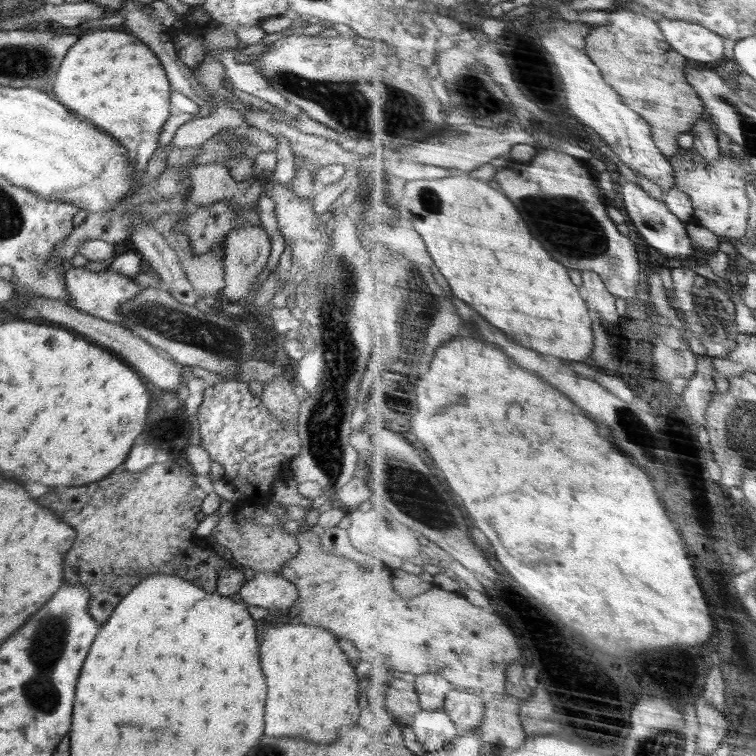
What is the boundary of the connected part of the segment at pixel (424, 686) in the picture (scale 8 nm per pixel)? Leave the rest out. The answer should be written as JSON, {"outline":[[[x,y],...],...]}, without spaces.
{"outline":[[[438,673],[417,676],[413,679],[421,696],[422,708],[428,712],[445,708],[448,695],[456,689],[448,678]]]}

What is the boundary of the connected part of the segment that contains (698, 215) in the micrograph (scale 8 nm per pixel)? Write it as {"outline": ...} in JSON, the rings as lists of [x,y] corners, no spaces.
{"outline":[[[733,144],[730,148],[734,154],[720,157],[720,161],[708,163],[706,157],[678,156],[671,158],[672,166],[677,172],[676,189],[690,196],[695,211],[694,220],[706,228],[718,233],[722,238],[744,239],[748,234],[750,222],[750,206],[752,200],[748,196],[748,182],[744,179],[748,172],[742,167],[744,159],[738,148]]]}

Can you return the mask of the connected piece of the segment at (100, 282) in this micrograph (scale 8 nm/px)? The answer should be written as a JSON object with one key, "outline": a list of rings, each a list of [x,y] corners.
{"outline":[[[70,267],[64,272],[65,285],[69,299],[67,303],[72,307],[92,316],[107,320],[125,327],[123,316],[119,314],[119,306],[134,298],[143,288],[136,284],[134,277],[118,274],[111,270],[90,271],[84,267]]]}

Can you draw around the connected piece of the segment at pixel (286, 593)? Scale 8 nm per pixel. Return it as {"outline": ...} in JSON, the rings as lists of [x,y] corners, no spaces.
{"outline":[[[256,572],[239,590],[238,598],[246,605],[262,607],[274,613],[293,608],[298,589],[276,572]]]}

